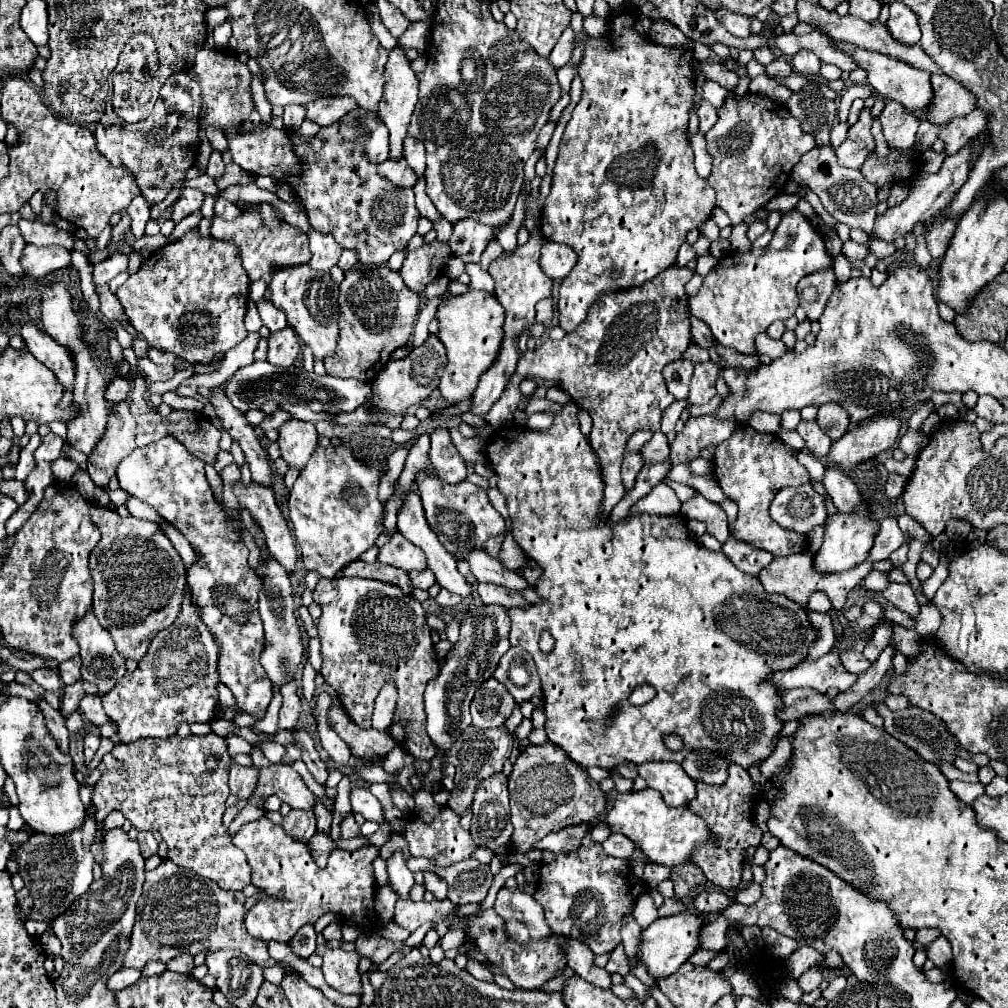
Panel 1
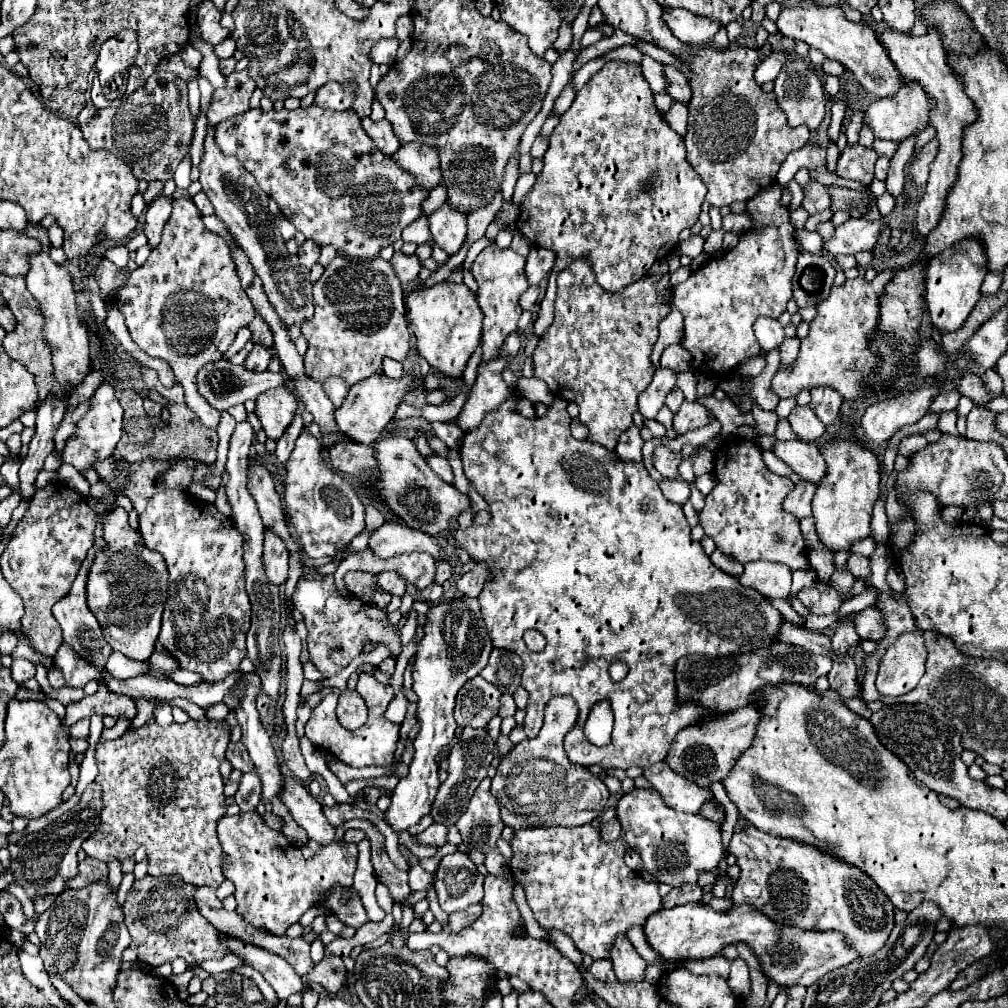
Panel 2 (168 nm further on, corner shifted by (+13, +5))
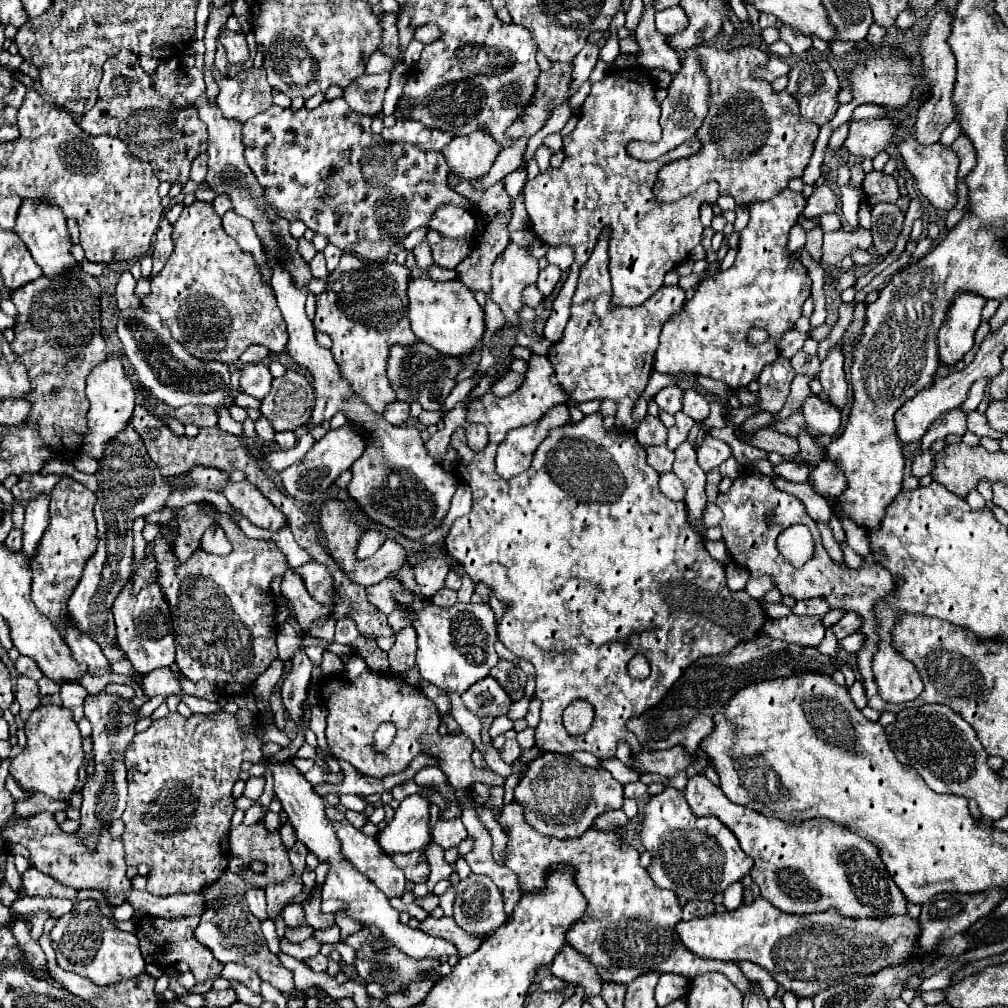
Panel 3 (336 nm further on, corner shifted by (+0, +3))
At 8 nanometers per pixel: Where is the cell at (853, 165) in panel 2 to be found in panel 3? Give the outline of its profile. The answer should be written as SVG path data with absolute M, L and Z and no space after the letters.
M870 172L870 174L866 174L862 190L864 190L866 202L870 206L880 204L880 202L894 204L900 198L898 184L896 184L894 176L886 176L884 172Z

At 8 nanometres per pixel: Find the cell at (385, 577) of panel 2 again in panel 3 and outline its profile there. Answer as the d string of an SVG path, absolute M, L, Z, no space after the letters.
M386 578L380 584L374 584L374 586L366 588L368 602L372 602L372 606L376 606L382 614L388 616L390 612L394 612L398 608L394 598L392 598L392 592L396 592L396 590L406 590L406 588L400 582L392 580L392 578Z

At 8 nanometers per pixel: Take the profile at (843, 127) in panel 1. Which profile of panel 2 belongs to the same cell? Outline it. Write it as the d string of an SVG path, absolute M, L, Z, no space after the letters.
M829 140L827 142L827 170L829 173L836 172L837 154L839 154L837 142L835 140Z

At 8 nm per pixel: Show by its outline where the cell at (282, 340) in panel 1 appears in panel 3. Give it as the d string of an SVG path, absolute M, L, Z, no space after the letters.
M246 364L240 368L240 390L248 396L254 396L258 400L262 400L268 390L270 390L270 382L272 382L272 374L268 370L268 366L264 364Z

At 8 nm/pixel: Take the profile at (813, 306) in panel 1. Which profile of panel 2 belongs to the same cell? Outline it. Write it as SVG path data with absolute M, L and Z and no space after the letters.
M801 252L797 272L793 276L793 300L797 306L817 306L825 300L833 286L833 276L835 268L827 256Z

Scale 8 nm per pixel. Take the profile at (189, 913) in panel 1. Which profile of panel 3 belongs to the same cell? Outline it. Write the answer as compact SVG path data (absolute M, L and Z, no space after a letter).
M146 916L144 920L140 920L136 936L140 940L144 960L164 966L164 968L174 966L178 962L186 962L196 976L196 984L202 984L202 982L210 980L212 976L220 974L224 966L218 960L214 960L210 950L194 938L194 928L198 926L198 920L200 920L200 916L186 916L186 918L178 918L178 920L164 920L164 918Z

